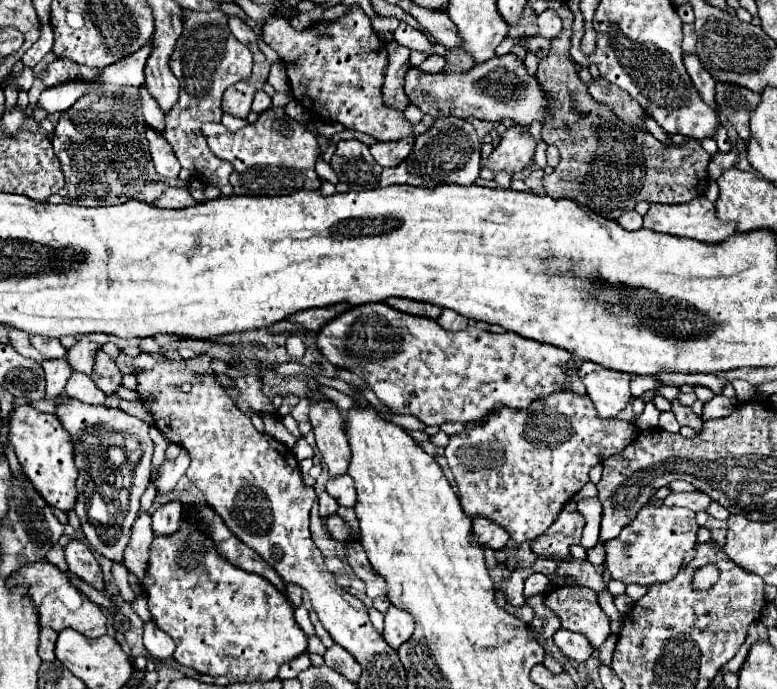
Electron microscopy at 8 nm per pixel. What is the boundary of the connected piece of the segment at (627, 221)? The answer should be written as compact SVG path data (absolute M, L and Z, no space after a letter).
M625 211L617 221L619 221L621 227L625 227L627 231L637 231L637 229L641 229L643 217L641 217L637 211Z

